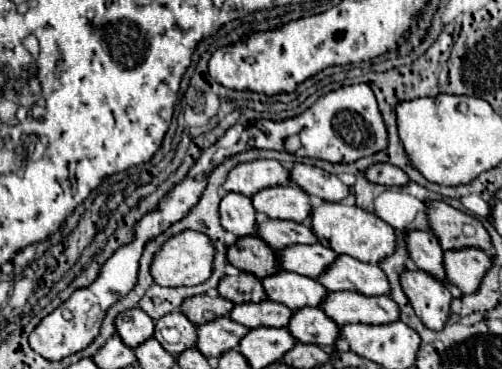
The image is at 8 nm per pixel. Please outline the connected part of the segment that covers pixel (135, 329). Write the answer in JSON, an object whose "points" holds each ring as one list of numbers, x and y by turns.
{"points":[[129,309,127,313,121,313,115,321,117,325,117,333,123,339,125,345,129,347,137,347,143,341,153,337,153,329,155,323,153,319,143,311,143,309]]}

